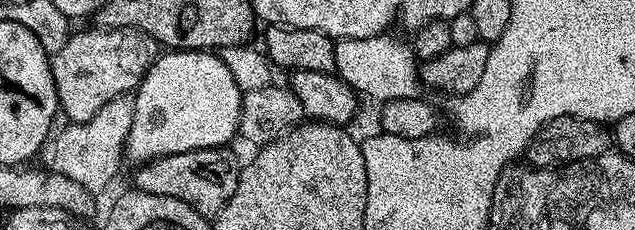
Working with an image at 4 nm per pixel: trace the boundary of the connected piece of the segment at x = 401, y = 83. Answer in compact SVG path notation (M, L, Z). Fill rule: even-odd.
M389 35L367 39L341 39L335 44L335 72L348 80L358 94L378 93L382 102L416 97L419 93L419 62L410 46L392 41Z

